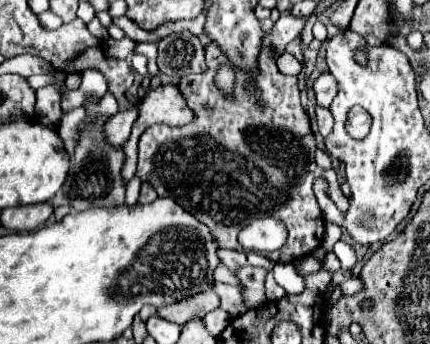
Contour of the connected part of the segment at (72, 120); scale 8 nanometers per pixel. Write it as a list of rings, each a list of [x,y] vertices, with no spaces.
[[[78,107],[78,109],[70,111],[70,113],[66,113],[66,117],[62,119],[62,123],[58,127],[58,133],[62,135],[64,145],[66,145],[70,155],[74,153],[74,145],[76,145],[76,139],[78,139],[78,123],[84,119],[84,115],[86,115],[86,109]]]

